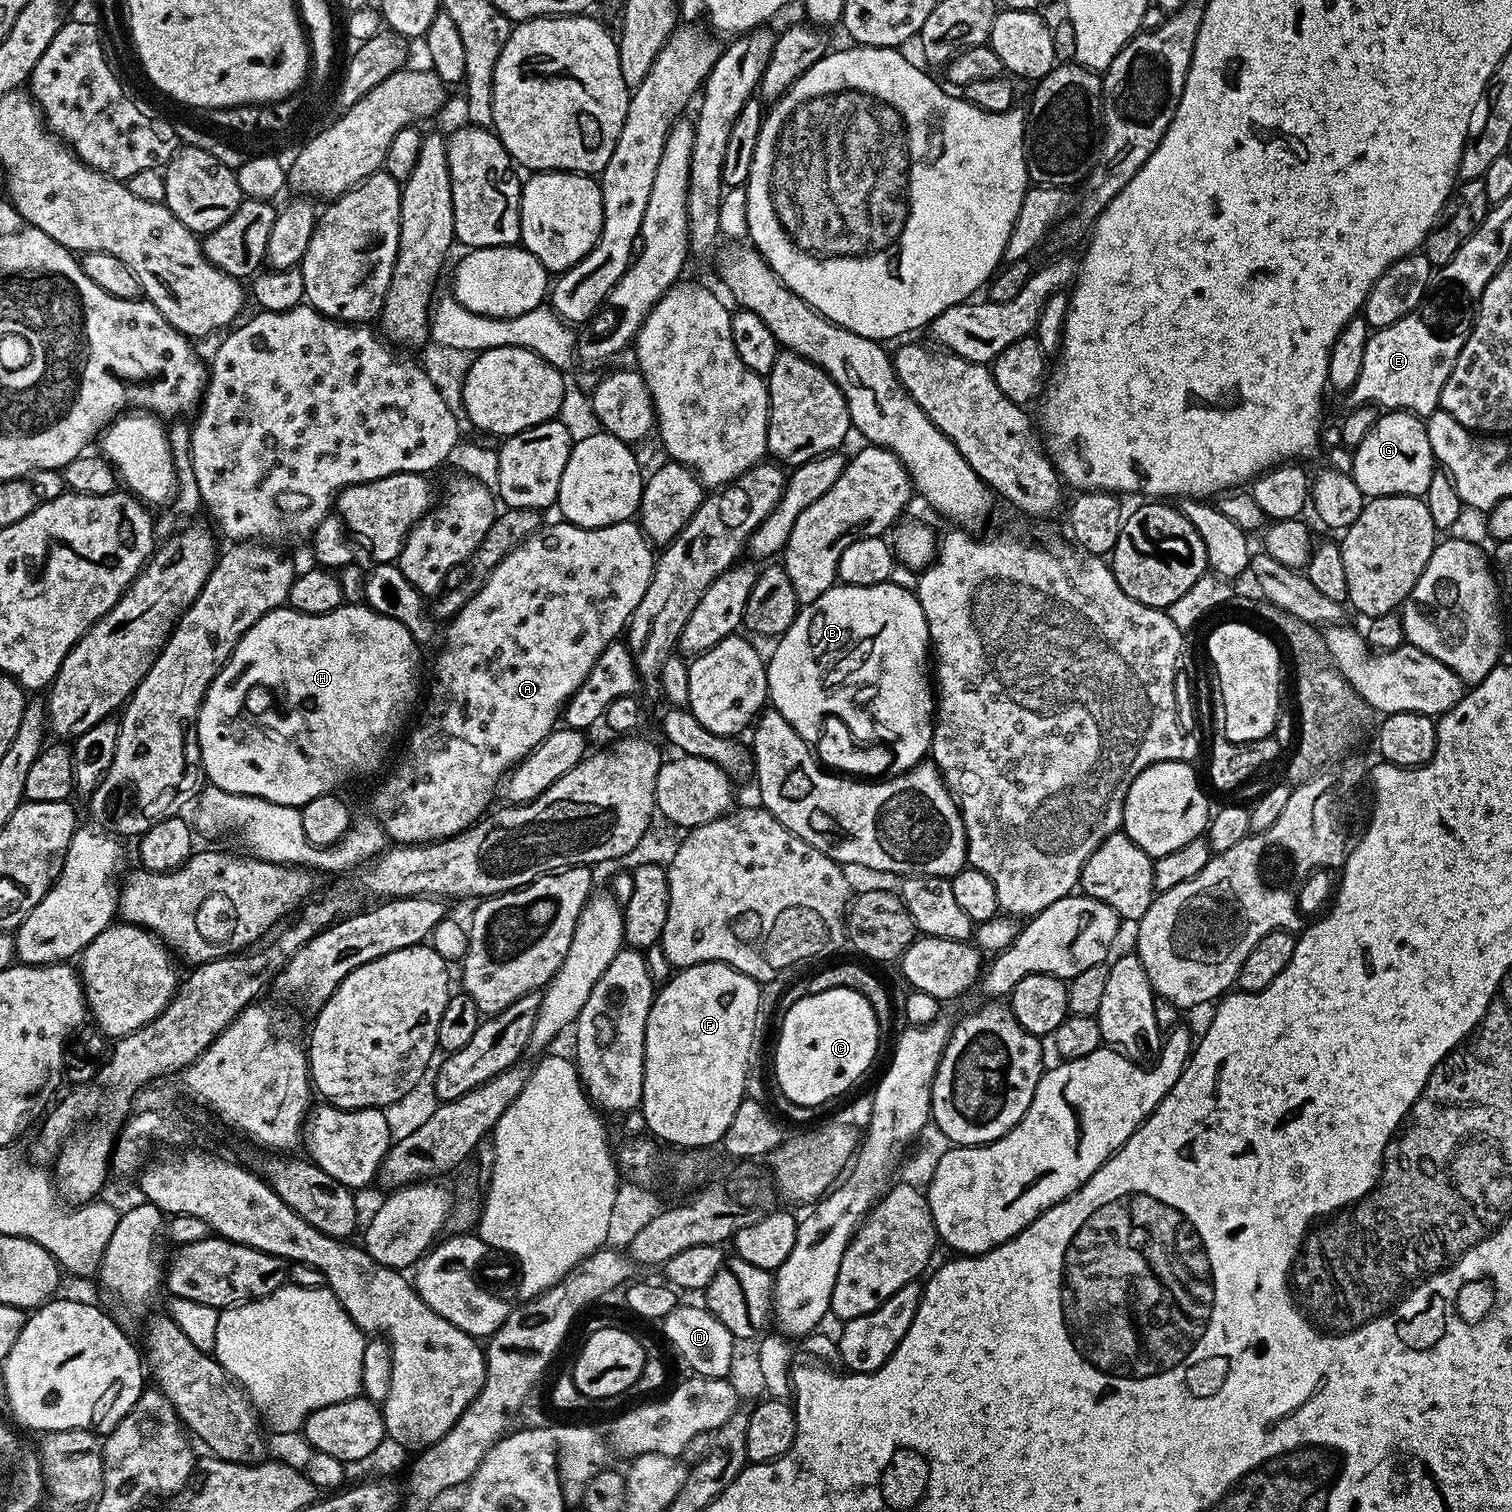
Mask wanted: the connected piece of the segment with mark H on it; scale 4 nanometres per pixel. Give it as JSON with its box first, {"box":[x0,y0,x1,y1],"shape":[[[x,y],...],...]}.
{"box":[196,603,416,808],"shape":[[[345,603],[339,608],[335,608],[333,612],[326,614],[306,614],[298,612],[295,608],[281,606],[275,608],[273,612],[267,612],[262,618],[258,618],[258,622],[254,622],[254,626],[250,626],[250,630],[246,630],[246,634],[242,634],[242,638],[238,642],[238,646],[234,646],[234,654],[230,654],[230,658],[222,666],[222,670],[214,678],[214,682],[210,682],[210,686],[204,695],[202,706],[198,710],[198,718],[196,719],[196,733],[198,734],[198,746],[200,747],[200,767],[203,775],[206,777],[207,783],[214,787],[218,787],[223,791],[228,791],[232,795],[257,796],[266,799],[268,802],[280,803],[282,806],[303,808],[306,802],[310,802],[319,796],[327,796],[337,791],[339,784],[344,784],[351,778],[355,772],[364,772],[367,768],[372,768],[380,760],[380,755],[384,752],[384,743],[391,738],[396,732],[396,727],[404,720],[404,715],[412,708],[412,699],[416,696],[416,656],[412,653],[414,649],[414,641],[410,630],[406,626],[402,626],[402,622],[398,622],[394,618],[390,618],[386,614],[378,614],[375,610],[365,606],[363,603]]]}

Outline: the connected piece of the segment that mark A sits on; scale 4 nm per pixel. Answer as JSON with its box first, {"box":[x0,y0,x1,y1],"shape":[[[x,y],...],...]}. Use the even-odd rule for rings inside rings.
{"box":[370,520,654,846],"shape":[[[623,520],[617,524],[611,524],[605,528],[583,528],[577,524],[569,524],[567,522],[559,522],[560,524],[552,524],[541,527],[539,530],[532,533],[531,536],[527,536],[526,539],[521,542],[514,550],[510,550],[510,554],[506,554],[506,558],[502,558],[502,562],[498,562],[498,566],[494,566],[494,570],[484,580],[483,584],[479,585],[469,595],[468,601],[466,601],[459,610],[456,611],[456,615],[451,617],[447,621],[448,624],[445,628],[442,628],[442,636],[444,632],[444,645],[440,648],[440,653],[436,656],[436,661],[432,664],[432,685],[428,688],[428,697],[424,700],[424,709],[420,712],[420,717],[416,720],[416,725],[412,728],[412,733],[408,736],[408,741],[404,744],[404,753],[400,756],[400,761],[396,764],[396,769],[377,786],[372,792],[372,808],[370,808],[371,815],[376,816],[378,822],[385,828],[385,832],[388,835],[389,841],[395,842],[397,845],[403,846],[406,844],[431,844],[433,840],[444,840],[448,836],[457,836],[458,833],[463,832],[465,828],[475,824],[477,820],[481,819],[481,816],[485,813],[484,807],[488,804],[488,799],[492,796],[492,791],[497,791],[498,785],[507,777],[508,773],[516,767],[520,761],[526,759],[543,740],[552,733],[553,728],[557,727],[558,721],[561,719],[562,713],[568,703],[571,700],[572,695],[580,688],[580,684],[586,680],[590,674],[590,670],[598,662],[598,658],[606,650],[608,644],[613,643],[617,639],[616,636],[625,631],[628,626],[628,619],[634,614],[634,610],[638,606],[638,602],[642,602],[642,594],[646,594],[646,586],[650,586],[650,578],[652,577],[652,566],[654,563],[654,548],[650,543],[647,536],[644,534],[643,528],[639,523],[632,520]]]}

